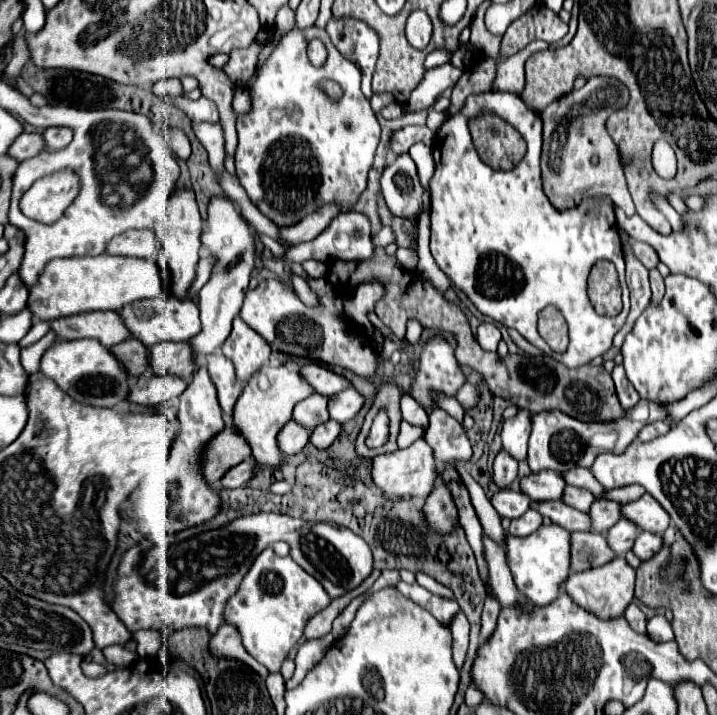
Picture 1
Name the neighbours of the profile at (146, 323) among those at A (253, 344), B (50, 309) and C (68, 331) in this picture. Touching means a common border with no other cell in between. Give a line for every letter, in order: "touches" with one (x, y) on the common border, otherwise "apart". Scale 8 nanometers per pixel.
A: apart
B: touches (132, 302)
C: touches (124, 324)

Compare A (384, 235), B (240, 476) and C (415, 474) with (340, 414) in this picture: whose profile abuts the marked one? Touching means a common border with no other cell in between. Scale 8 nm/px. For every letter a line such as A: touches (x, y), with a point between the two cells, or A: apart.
A: apart
B: apart
C: apart

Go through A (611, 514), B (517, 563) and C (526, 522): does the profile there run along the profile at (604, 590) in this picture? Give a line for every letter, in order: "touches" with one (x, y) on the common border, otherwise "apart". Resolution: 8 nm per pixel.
A: apart
B: touches (566, 579)
C: apart

